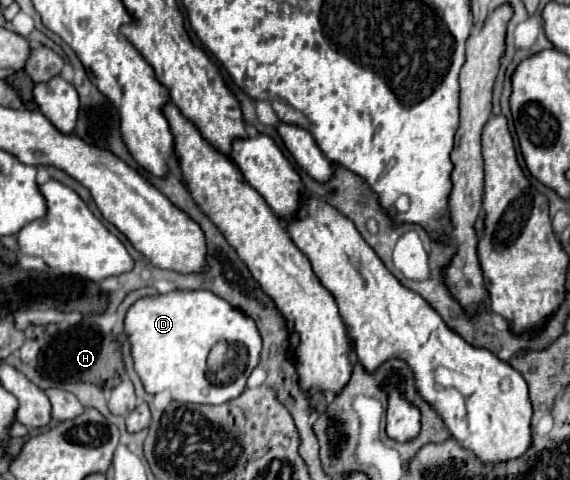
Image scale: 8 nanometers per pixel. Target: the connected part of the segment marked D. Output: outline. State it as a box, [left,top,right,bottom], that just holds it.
[124,290,262,404]

